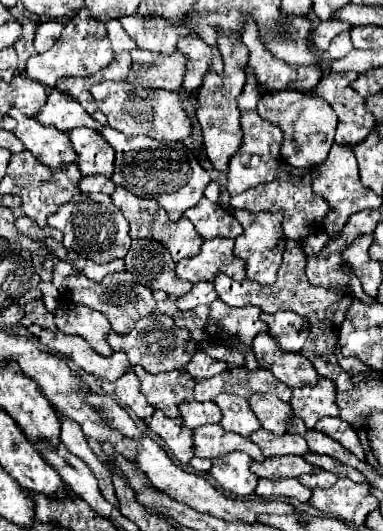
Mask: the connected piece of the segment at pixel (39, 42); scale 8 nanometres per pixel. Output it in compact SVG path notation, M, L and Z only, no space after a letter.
M48 20L48 22L42 22L36 30L36 38L34 38L34 48L36 52L46 52L54 46L54 42L60 38L62 34L62 28L64 24L60 22L54 22L54 20Z

